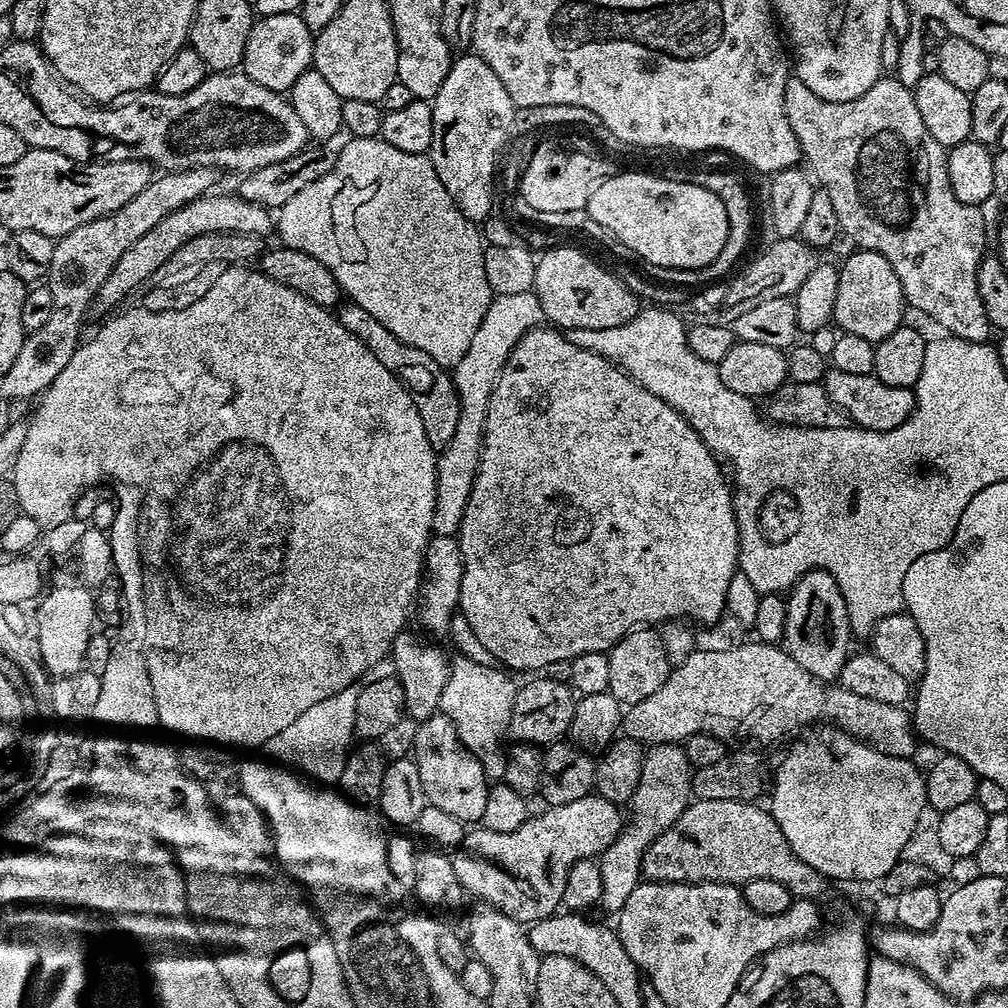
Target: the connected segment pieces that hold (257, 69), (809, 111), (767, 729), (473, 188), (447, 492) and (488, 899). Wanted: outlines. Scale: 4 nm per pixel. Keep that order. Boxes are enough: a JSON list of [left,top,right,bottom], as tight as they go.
[[242,13,313,93],[786,78,994,343],[622,643,918,757],[430,54,517,222],[432,291,541,536],[450,794,626,926]]

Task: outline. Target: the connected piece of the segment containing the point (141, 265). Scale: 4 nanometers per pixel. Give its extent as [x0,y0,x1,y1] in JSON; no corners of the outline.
[91,194,274,318]

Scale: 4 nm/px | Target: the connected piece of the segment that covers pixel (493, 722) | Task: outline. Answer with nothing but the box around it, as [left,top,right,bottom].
[439,655,517,778]

